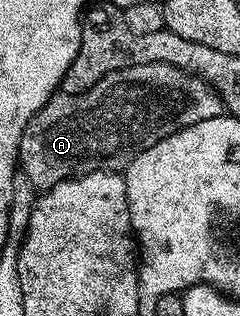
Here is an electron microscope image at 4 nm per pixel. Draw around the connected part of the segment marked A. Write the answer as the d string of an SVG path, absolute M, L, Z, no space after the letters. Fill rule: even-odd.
M150 62L110 73L83 93L57 92L36 111L36 115L24 127L18 144L18 163L21 176L30 180L35 191L56 187L69 177L79 177L91 167L109 167L114 171L125 170L130 158L140 151L168 139L177 129L192 127L204 119L221 117L224 104L219 92L209 82L193 72L164 62Z

